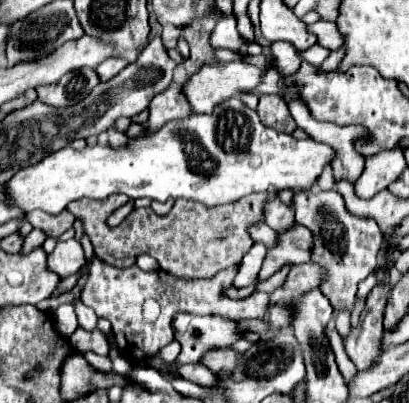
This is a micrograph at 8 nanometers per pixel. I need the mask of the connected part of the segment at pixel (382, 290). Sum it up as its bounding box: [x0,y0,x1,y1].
[344,284,390,370]

